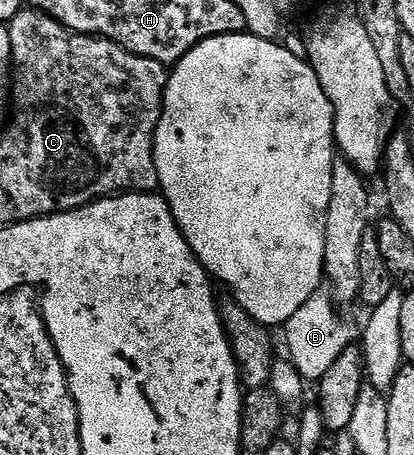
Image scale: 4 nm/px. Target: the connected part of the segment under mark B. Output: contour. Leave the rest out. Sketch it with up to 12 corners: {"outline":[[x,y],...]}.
{"outline":[[329,291],[284,326],[288,359],[317,382],[355,343]]}

